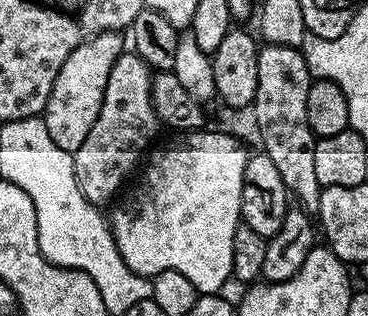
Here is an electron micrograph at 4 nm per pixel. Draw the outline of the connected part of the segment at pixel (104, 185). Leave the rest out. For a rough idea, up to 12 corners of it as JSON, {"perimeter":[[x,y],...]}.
{"perimeter":[[121,54],[97,123],[73,155],[103,207],[161,130],[151,66]]}

